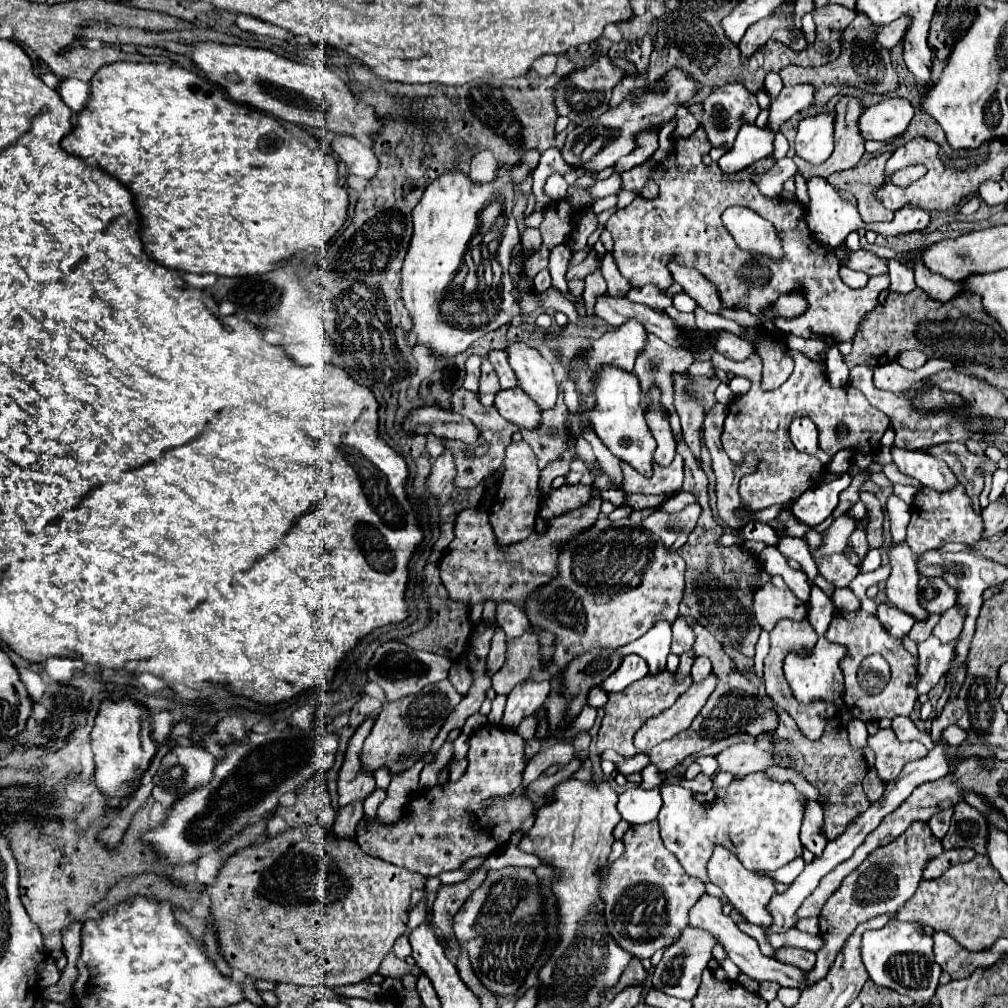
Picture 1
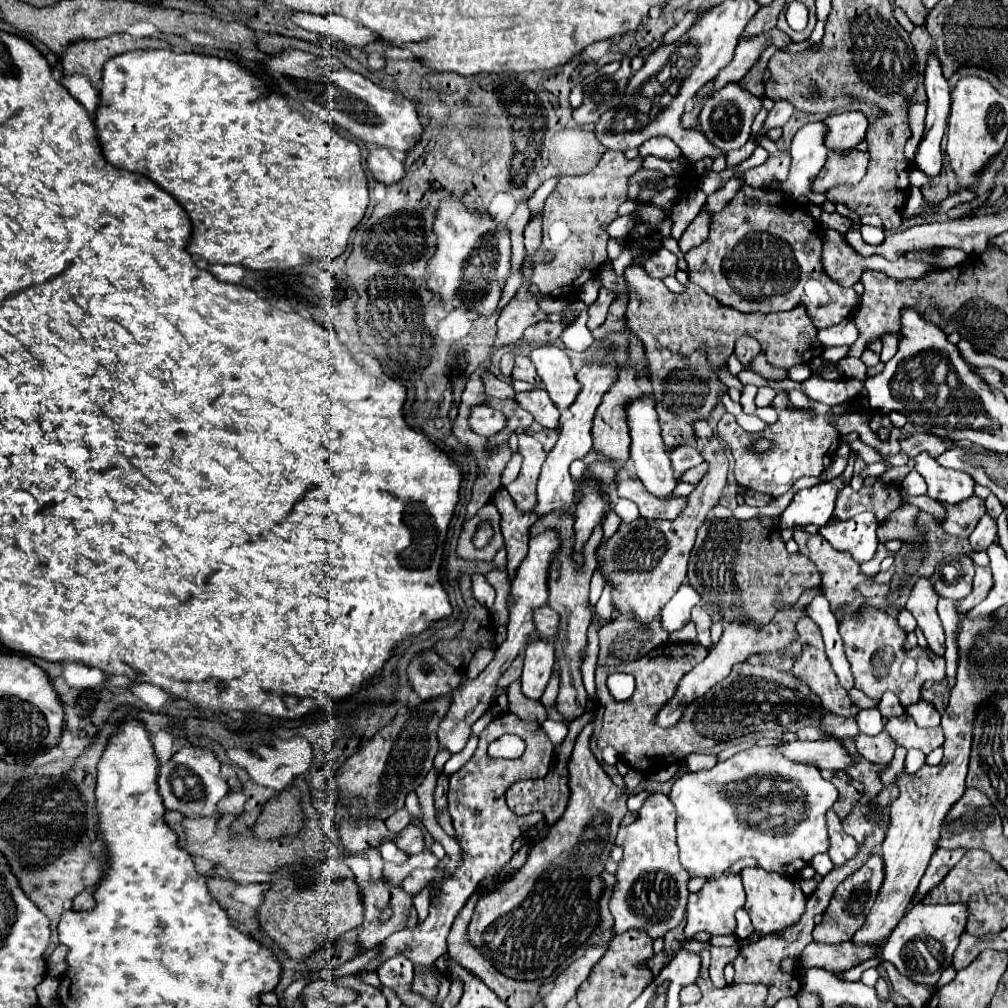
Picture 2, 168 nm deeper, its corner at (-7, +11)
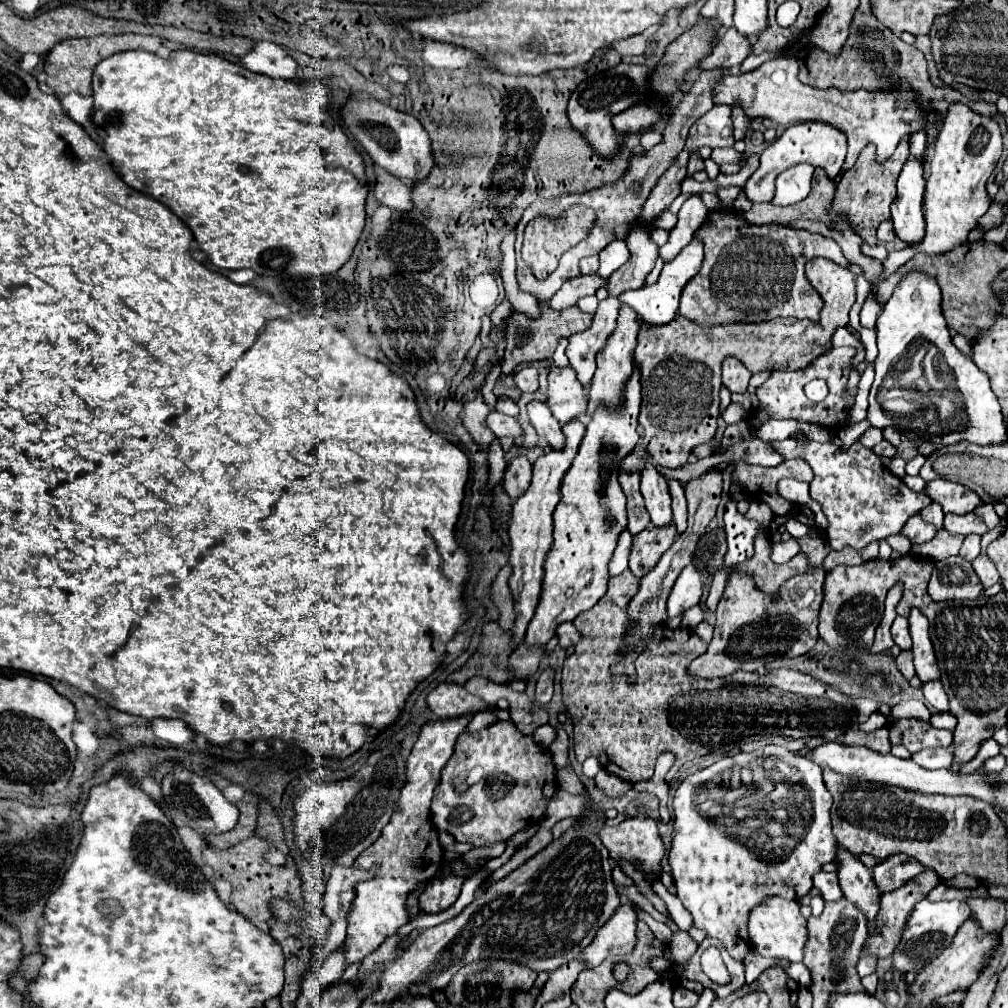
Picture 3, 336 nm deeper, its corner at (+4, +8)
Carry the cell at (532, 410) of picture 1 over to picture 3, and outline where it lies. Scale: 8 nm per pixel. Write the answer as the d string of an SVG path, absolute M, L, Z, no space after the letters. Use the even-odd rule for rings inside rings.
M530 402L528 404L528 416L532 426L536 428L538 436L544 438L544 442L554 448L554 450L562 450L564 444L564 434L560 428L560 422L550 414L550 408L542 402Z

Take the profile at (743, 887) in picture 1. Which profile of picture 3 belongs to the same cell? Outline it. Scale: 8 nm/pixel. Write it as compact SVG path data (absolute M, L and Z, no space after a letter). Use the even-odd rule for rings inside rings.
M778 896L766 898L764 904L750 912L750 946L754 952L766 958L782 958L788 962L802 962L802 950L806 944L806 918L800 914L800 906L794 900Z

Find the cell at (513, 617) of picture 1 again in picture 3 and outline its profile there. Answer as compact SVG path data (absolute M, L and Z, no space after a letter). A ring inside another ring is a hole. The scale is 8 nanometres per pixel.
M564 622L556 628L556 634L560 638L560 646L562 648L570 648L580 640L580 632L576 630L576 626L572 622Z

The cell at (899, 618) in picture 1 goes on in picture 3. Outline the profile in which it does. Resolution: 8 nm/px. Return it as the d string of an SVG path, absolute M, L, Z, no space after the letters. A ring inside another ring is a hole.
M898 616L894 620L894 624L892 624L892 638L894 638L894 644L900 650L910 650L912 648L912 638L910 638L910 630L908 630L908 618Z

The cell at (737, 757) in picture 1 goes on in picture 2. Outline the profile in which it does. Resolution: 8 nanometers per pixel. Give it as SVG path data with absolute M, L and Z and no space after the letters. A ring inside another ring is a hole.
M833 739L827 741L783 741L775 745L787 759L813 765L817 769L845 769L853 763L851 755Z

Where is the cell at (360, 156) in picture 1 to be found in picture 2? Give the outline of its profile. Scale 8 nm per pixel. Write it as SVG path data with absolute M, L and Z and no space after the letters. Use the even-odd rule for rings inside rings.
M369 145L369 159L367 167L373 173L373 177L385 185L397 183L403 177L403 163L399 157L395 157L389 149L385 147L375 147Z

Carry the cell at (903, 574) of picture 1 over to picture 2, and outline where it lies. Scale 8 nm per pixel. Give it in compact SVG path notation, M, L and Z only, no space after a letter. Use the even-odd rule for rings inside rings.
M917 577L911 589L911 595L907 599L907 609L917 619L917 625L927 637L929 649L937 655L945 653L945 635L941 627L941 619L937 615L937 601L939 595L933 591L927 577Z

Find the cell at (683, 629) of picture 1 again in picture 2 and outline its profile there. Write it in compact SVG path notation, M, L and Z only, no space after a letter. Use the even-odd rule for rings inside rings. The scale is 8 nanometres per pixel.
M697 605L697 607L693 607L693 611L691 611L691 621L693 621L695 627L697 627L699 643L701 643L703 647L709 647L709 645L711 645L711 637L709 637L711 615L709 615L701 605Z

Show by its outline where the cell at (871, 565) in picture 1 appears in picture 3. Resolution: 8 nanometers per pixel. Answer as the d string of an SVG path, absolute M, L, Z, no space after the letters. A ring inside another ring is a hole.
M896 534L896 536L890 536L890 538L886 538L888 540L888 544L892 544L892 548L898 552L898 554L906 554L906 552L910 552L910 540L904 536L904 534Z

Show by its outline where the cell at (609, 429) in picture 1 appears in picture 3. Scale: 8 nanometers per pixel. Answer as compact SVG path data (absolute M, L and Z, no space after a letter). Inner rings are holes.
M644 454L646 458L646 468L642 470L642 482L640 482L640 492L646 500L646 510L650 514L650 520L654 526L670 526L674 524L672 518L672 508L670 508L670 492L668 492L668 482L666 478L652 466L650 456Z

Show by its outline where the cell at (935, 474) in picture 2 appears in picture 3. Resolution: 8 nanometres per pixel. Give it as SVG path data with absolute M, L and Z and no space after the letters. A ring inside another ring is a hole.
M942 478L928 482L926 492L930 494L934 502L938 502L944 508L946 514L948 512L950 514L970 514L978 506L984 504L982 498L978 498L978 494L974 494L970 488L956 484L956 482L942 480Z

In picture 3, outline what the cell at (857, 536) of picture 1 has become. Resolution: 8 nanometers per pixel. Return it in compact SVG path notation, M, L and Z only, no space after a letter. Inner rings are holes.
M794 518L786 520L784 528L786 528L786 532L788 532L790 536L794 536L794 538L802 538L802 536L806 536L806 532L808 532L808 526L802 524L802 522L798 522L798 520L794 520Z

